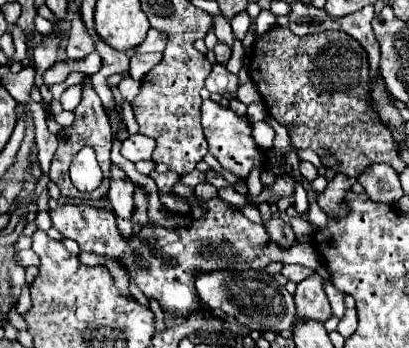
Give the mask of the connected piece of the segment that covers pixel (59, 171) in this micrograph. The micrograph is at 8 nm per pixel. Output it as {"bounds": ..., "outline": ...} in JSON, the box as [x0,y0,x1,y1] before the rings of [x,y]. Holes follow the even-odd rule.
{"bounds":[50,79,114,199],"outline":[[[90,79],[84,81],[82,101],[80,101],[80,105],[74,109],[74,115],[76,115],[74,123],[72,123],[70,127],[64,127],[64,129],[60,131],[60,135],[58,135],[62,141],[60,141],[58,151],[54,153],[54,159],[52,159],[50,179],[58,185],[58,189],[60,189],[60,193],[62,193],[64,197],[104,199],[106,193],[108,193],[108,189],[110,189],[110,165],[112,165],[112,161],[110,161],[110,149],[112,149],[112,139],[114,139],[114,135],[112,135],[110,121],[108,121],[108,117],[106,117],[106,113],[104,113],[102,101],[100,101],[100,97],[94,93],[94,89],[92,89],[92,85],[90,85]],[[86,145],[92,147],[92,149],[96,151],[96,159],[98,163],[100,163],[102,173],[104,173],[104,179],[102,179],[100,187],[98,187],[96,191],[92,191],[92,193],[79,192],[74,185],[70,183],[70,179],[68,179],[68,169],[70,169],[70,161],[72,161],[72,157],[76,155],[78,149],[82,149],[82,147],[86,147]]]}

